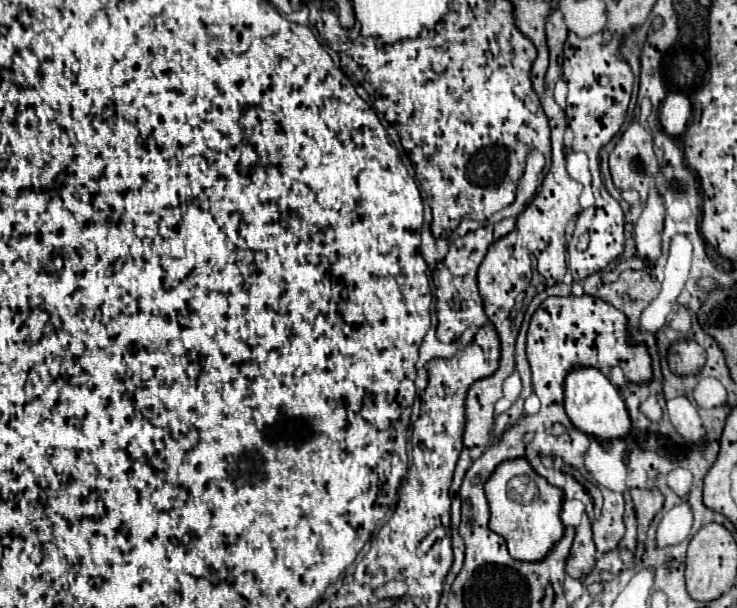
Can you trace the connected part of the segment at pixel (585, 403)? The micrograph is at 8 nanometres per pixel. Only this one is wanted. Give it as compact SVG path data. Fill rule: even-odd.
M574 368L568 376L566 376L566 386L564 386L564 394L566 394L566 414L572 420L572 424L588 434L594 436L598 440L618 440L628 436L632 422L630 422L630 414L626 410L626 404L618 392L616 386L610 384L610 380L594 368Z

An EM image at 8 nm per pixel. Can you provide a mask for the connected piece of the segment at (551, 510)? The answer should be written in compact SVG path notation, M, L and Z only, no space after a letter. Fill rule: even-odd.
M514 458L508 462L502 462L496 466L496 470L492 472L492 476L488 478L488 482L484 484L486 490L486 498L490 504L490 530L494 530L496 534L504 536L508 542L508 550L510 556L514 560L522 560L522 562L538 562L542 560L552 546L562 538L564 534L564 524L560 520L560 510L562 510L562 492L560 488L548 484L546 478L542 478L540 474L536 474L532 470L532 466L528 464L526 458ZM516 474L528 474L536 480L538 484L538 498L532 500L530 504L518 504L514 500L508 498L506 494L506 482L516 476Z

